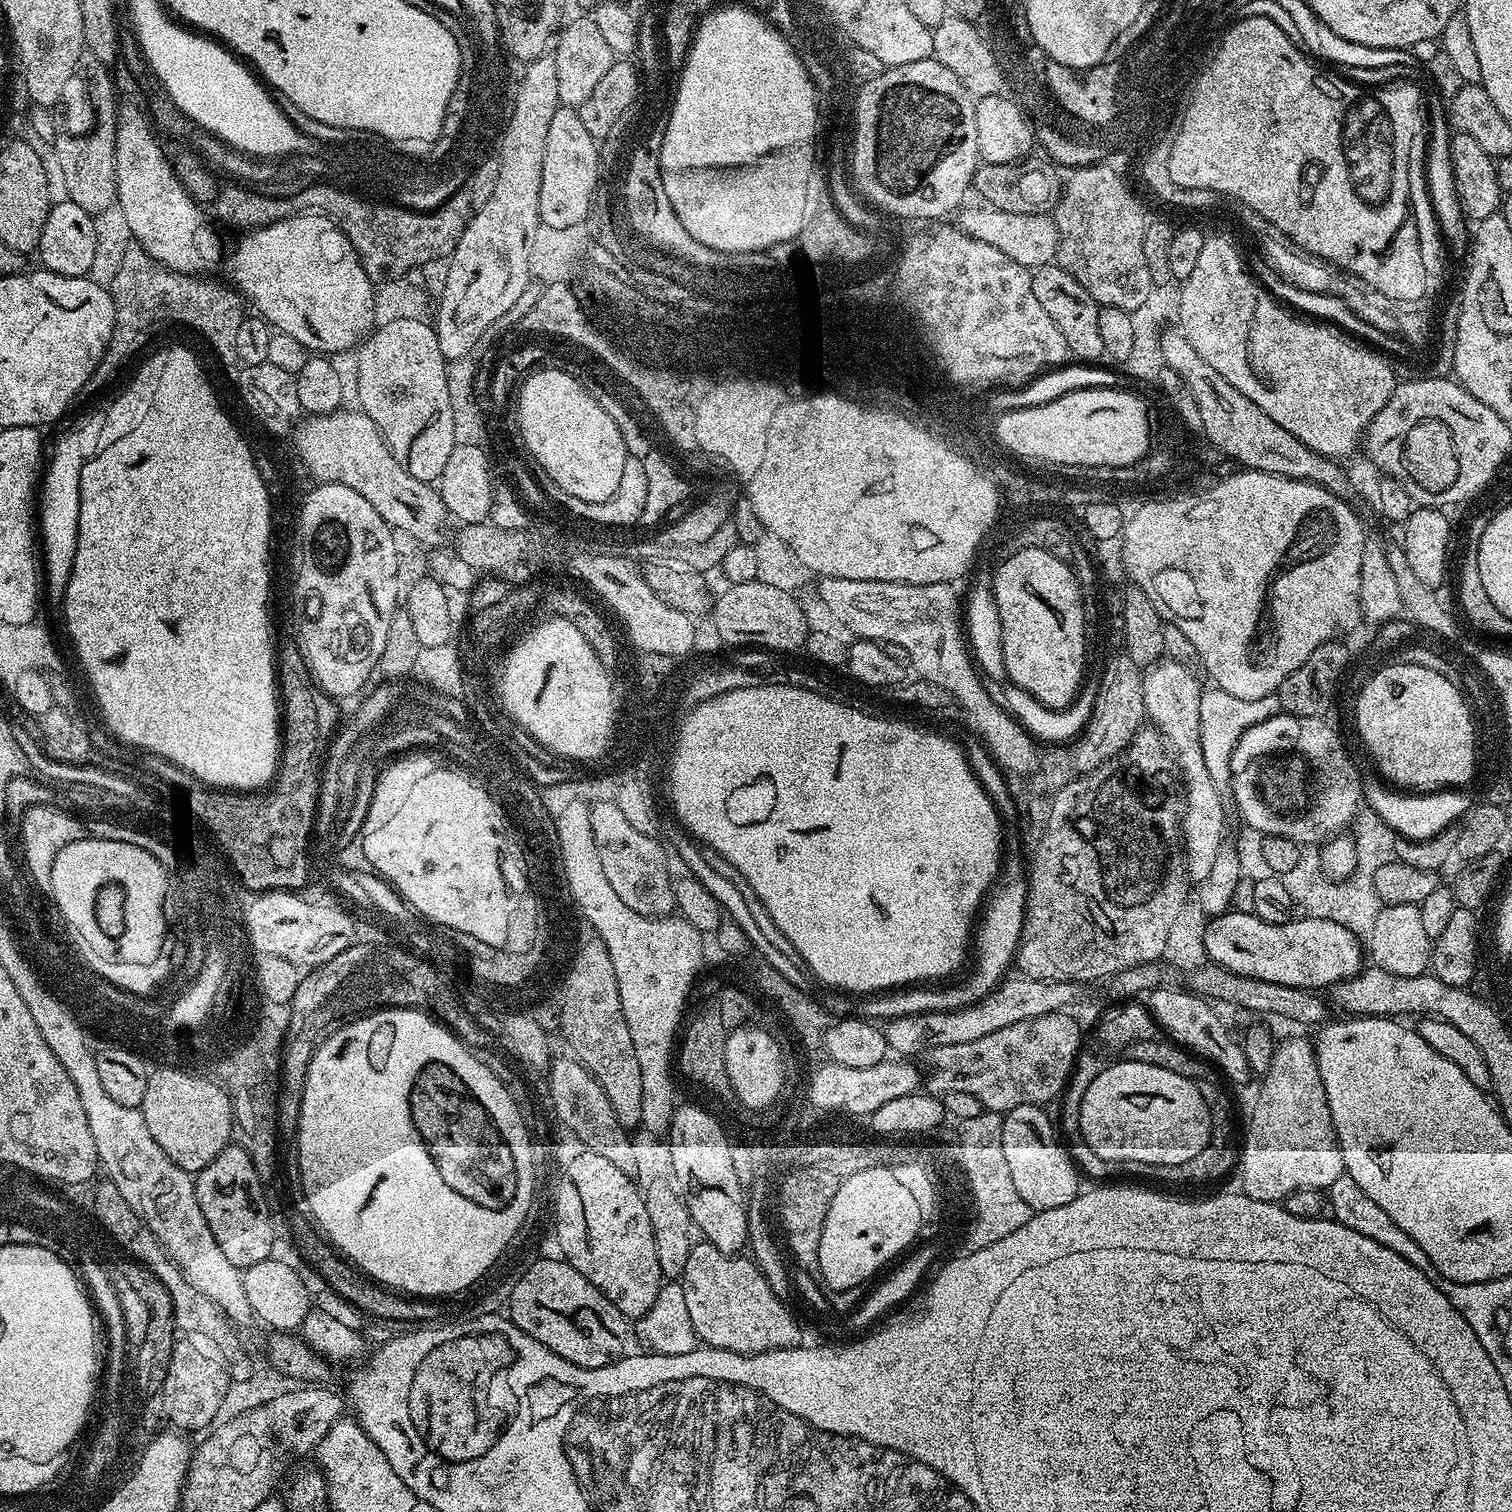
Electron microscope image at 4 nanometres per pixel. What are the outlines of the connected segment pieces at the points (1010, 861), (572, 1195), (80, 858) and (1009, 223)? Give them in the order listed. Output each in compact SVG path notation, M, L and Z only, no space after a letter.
M1000 818L1000 826L1002 829L1002 863L1000 872L996 876L996 880L992 883L992 887L986 897L986 909L983 916L986 917L986 926L988 926L988 924L990 924L992 928L996 926L996 932L998 932L998 924L1000 924L1002 938L996 938L996 940L1002 940L1002 942L986 942L986 960L974 960L974 963L978 965L978 976L976 976L970 984L966 982L966 986L962 986L962 992L960 992L960 994L954 994L954 990L949 990L947 986L944 986L944 994L932 994L932 986L916 986L916 994L908 994L908 996L904 996L904 994L902 994L902 996L896 996L891 990L881 990L872 994L872 1008L868 1008L867 1019L873 1022L887 1022L894 1018L906 1018L910 1014L962 1010L966 1006L970 1006L974 1002L986 998L1000 985L1000 981L1005 979L1006 973L1009 971L1007 968L1009 967L1011 969L1014 964L1015 952L1013 941L1016 940L1016 933L1020 927L1020 911L1022 911L1023 907L1024 891L1028 889L1028 866L1025 863L1022 844L1020 842L1014 843L1012 837L1010 837L1010 822L1006 822L1006 818Z
M594 1153L582 1154L576 1164L567 1161L569 1170L568 1180L563 1180L556 1186L559 1189L560 1223L559 1238L565 1247L568 1247L570 1265L582 1274L622 1314L629 1318L639 1318L647 1314L652 1306L662 1285L660 1267L658 1266L658 1250L654 1246L654 1230L650 1226L650 1214L646 1214L644 1197L637 1181L628 1176L614 1162Z
M83 840L82 842L70 842L70 846L66 846L58 854L58 858L54 858L53 866L53 890L56 892L56 901L58 907L64 908L64 917L66 922L72 924L72 933L74 934L74 942L82 950L82 954L88 955L88 960L95 965L98 973L104 975L111 984L117 984L118 987L124 988L127 992L135 992L137 994L148 994L152 987L155 986L156 980L152 976L156 976L160 972L160 968L156 963L160 960L160 955L166 952L166 946L160 942L160 932L162 930L162 916L166 912L166 901L170 896L170 883L168 884L169 873L159 862L150 854L146 854L146 850L138 850L138 846L130 846L130 842L110 842L109 840Z
M974 206L963 207L957 215L957 225L963 229L964 232L970 234L971 237L978 238L979 241L987 242L992 246L1001 250L1008 258L1014 259L1019 265L1022 265L1030 270L1035 270L1044 264L1051 263L1056 257L1057 250L1057 228L1055 219L1045 214L1016 214L1014 212L1004 212L989 206L981 206L976 208Z

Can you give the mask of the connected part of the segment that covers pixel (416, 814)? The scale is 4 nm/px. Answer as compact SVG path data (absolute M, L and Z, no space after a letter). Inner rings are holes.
M424 754L401 755L379 773L365 818L368 856L372 856L372 864L388 872L428 916L436 916L436 920L444 920L444 924L456 924L456 928L480 936L480 941L489 946L500 944L500 940L504 940L508 912L512 912L516 892L520 892L520 860L516 860L512 847L504 844L505 829L500 828L500 815L492 800L488 800L480 788L472 788L470 781L449 772L447 763L439 764L420 755Z

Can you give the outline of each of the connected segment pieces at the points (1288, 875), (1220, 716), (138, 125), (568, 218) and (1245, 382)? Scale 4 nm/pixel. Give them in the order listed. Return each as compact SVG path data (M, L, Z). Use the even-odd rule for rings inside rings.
M1312 848L1303 849L1297 865L1293 869L1281 873L1281 880L1286 891L1289 892L1293 909L1303 915L1314 915L1338 922L1339 925L1350 929L1352 933L1366 936L1374 928L1375 919L1381 912L1382 902L1373 882L1373 869L1361 869L1359 876L1346 880L1332 881L1325 877L1322 870L1322 860L1317 851Z
M1209 687L1201 694L1199 721L1201 723L1198 747L1202 750L1202 759L1206 771L1213 784L1220 790L1227 789L1232 783L1232 755L1246 730L1250 726L1258 726L1258 722L1266 722L1272 716L1281 715L1279 695L1266 698L1234 698L1234 694L1226 694L1221 688Z
M124 107L119 109L116 118L116 168L120 172L122 211L128 212L130 227L136 228L136 244L150 254L152 260L157 260L173 272L203 273L203 268L208 268L220 260L220 236L212 232L210 225L204 224L205 209L198 206L195 200L188 199L188 189L183 188L174 175L173 161L164 160L164 148L156 144L155 135L148 136L150 124L147 119L144 120L140 120L138 109Z
M560 107L546 134L546 152L542 154L542 190L538 190L538 208L544 212L547 225L572 224L572 220L580 220L584 208L588 208L592 184L596 184L601 174L598 146L594 146L579 111Z
M1205 235L1198 262L1179 290L1179 331L1184 333L1202 362L1214 366L1234 390L1246 394L1246 398L1270 414L1282 430L1290 430L1298 442L1306 442L1310 450L1331 460L1343 461L1343 456L1361 447L1370 422L1378 410L1386 406L1398 383L1393 361L1387 355L1346 335L1341 328L1293 314L1256 279L1250 268L1248 272L1239 250L1224 236Z

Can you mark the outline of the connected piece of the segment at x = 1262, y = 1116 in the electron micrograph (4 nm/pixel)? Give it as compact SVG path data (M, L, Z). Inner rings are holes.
M1280 1040L1276 1046L1276 1053L1272 1059L1272 1065L1268 1067L1267 1072L1263 1073L1260 1084L1260 1097L1256 1100L1256 1105L1252 1108L1252 1117L1248 1120L1248 1133L1243 1133L1242 1147L1238 1152L1238 1173L1240 1172L1240 1184L1244 1195L1254 1198L1255 1200L1271 1200L1273 1202L1283 1202L1287 1196L1294 1194L1294 1190L1310 1190L1311 1188L1318 1188L1326 1190L1338 1179L1345 1175L1344 1163L1342 1162L1342 1154L1340 1153L1340 1146L1336 1142L1336 1131L1332 1125L1330 1118L1330 1106L1326 1102L1326 1090L1322 1086L1322 1078L1318 1070L1318 1062L1316 1061L1316 1049L1313 1041L1308 1040Z

